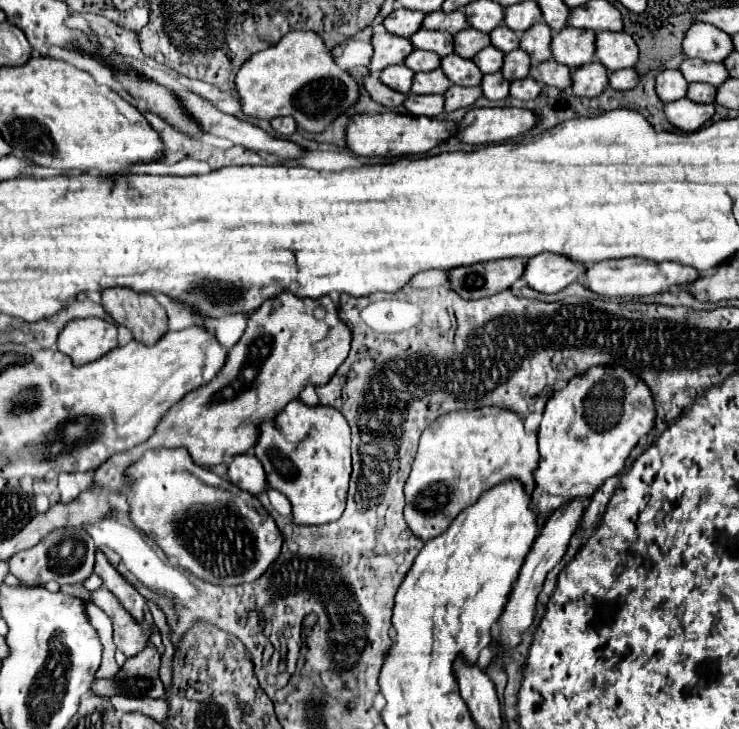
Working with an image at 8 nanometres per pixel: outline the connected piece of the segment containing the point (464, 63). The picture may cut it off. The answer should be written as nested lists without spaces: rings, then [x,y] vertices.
[[[456,53],[442,57],[440,61],[440,69],[446,73],[446,77],[454,83],[454,85],[462,85],[462,87],[472,87],[472,85],[480,85],[482,81],[482,73],[480,69],[472,63],[472,59],[464,59]]]

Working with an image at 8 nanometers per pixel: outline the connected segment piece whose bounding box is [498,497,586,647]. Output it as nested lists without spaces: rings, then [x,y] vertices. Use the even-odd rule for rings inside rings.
[[[578,497],[576,501],[570,501],[568,505],[562,505],[560,509],[556,509],[542,525],[542,531],[538,535],[538,539],[534,541],[524,565],[522,565],[522,571],[520,571],[520,577],[512,589],[512,595],[504,607],[504,615],[500,617],[500,623],[502,623],[502,635],[498,637],[498,641],[504,645],[504,647],[514,647],[520,643],[520,635],[530,627],[532,623],[532,617],[534,617],[534,607],[536,607],[536,597],[538,593],[542,591],[542,583],[546,579],[546,573],[564,557],[566,549],[568,549],[568,541],[572,537],[572,533],[578,529],[580,525],[580,517],[584,515],[584,509],[586,509],[586,497]]]

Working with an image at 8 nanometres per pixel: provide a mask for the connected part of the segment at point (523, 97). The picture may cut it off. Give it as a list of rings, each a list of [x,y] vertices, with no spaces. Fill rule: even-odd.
[[[528,75],[520,81],[512,81],[510,83],[510,97],[516,97],[520,101],[530,101],[530,99],[536,99],[540,95],[540,85]]]

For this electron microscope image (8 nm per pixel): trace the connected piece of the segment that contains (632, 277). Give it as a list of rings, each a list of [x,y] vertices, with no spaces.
[[[628,257],[628,259],[616,259],[616,261],[600,261],[588,267],[584,287],[588,287],[590,291],[598,295],[606,295],[606,297],[616,297],[616,295],[640,297],[640,295],[656,295],[662,291],[670,291],[672,287],[678,287],[678,285],[688,285],[696,281],[698,277],[700,277],[700,271],[688,265],[680,265],[676,261],[654,263],[654,261],[640,259],[640,257]]]

